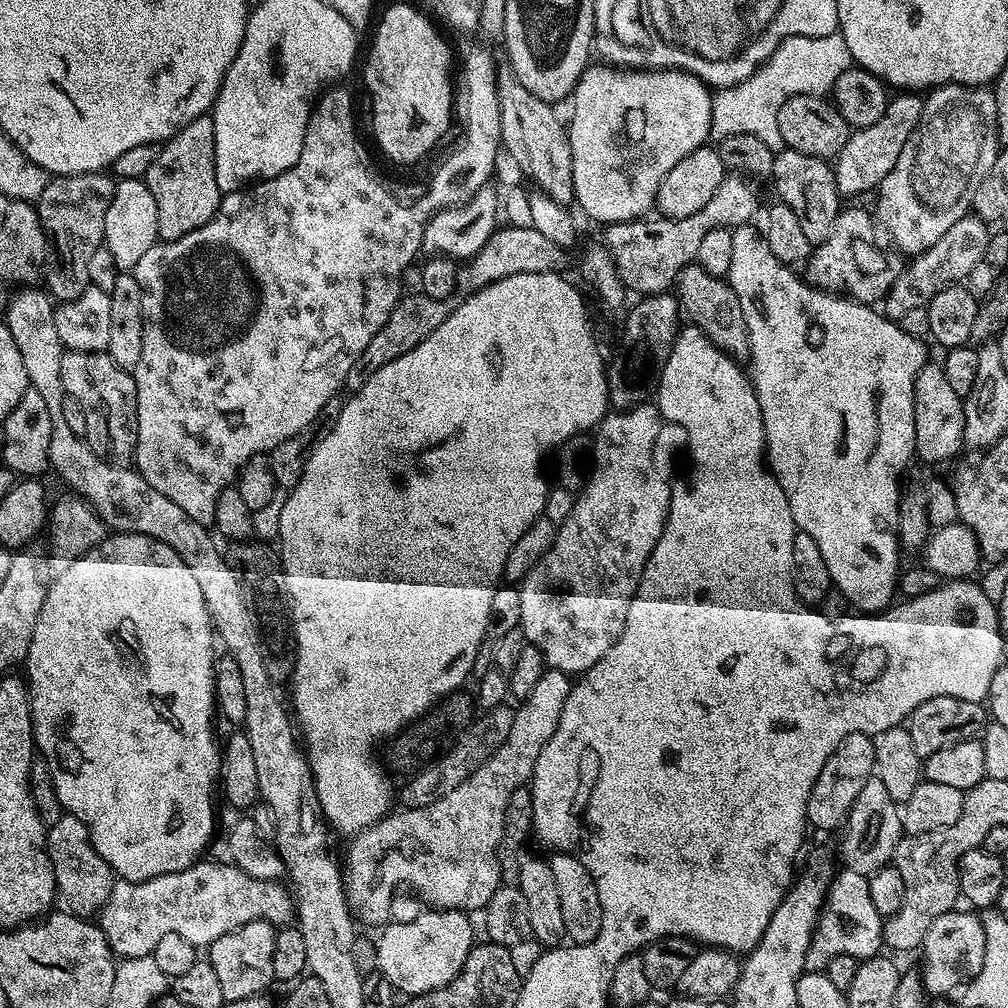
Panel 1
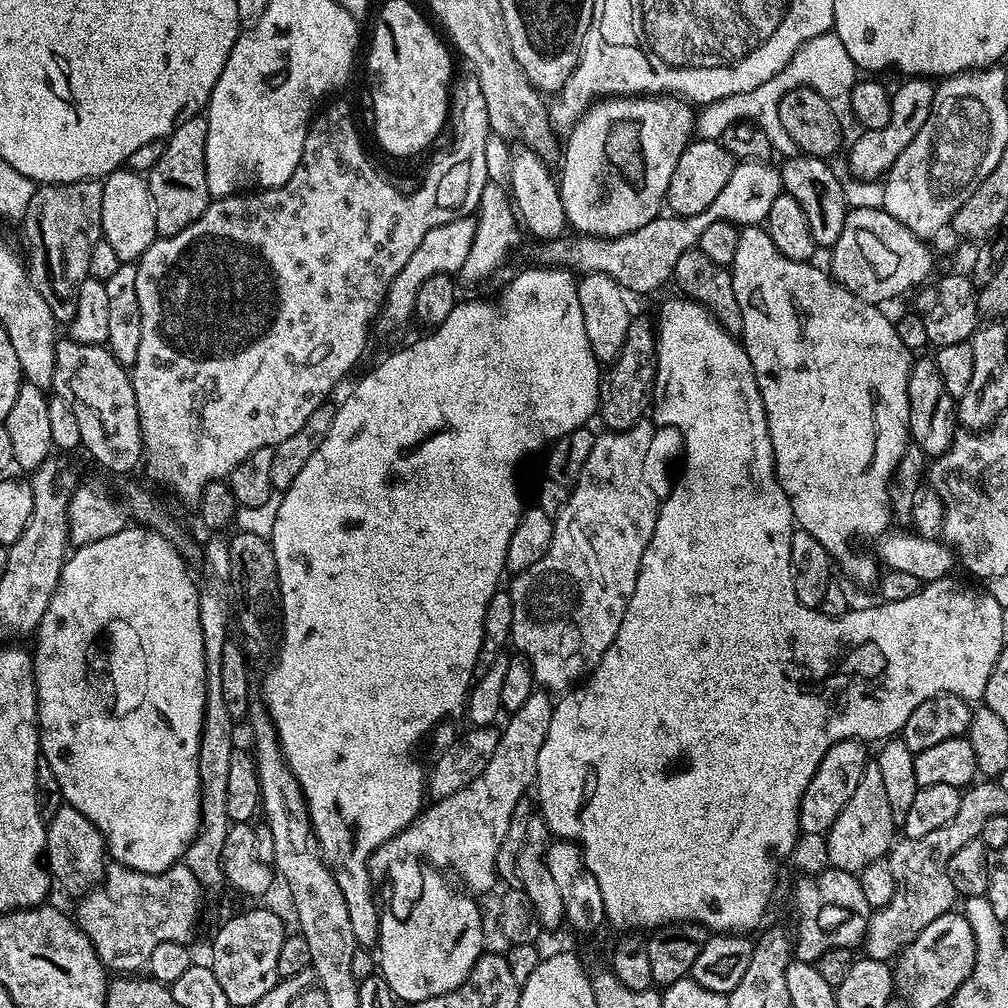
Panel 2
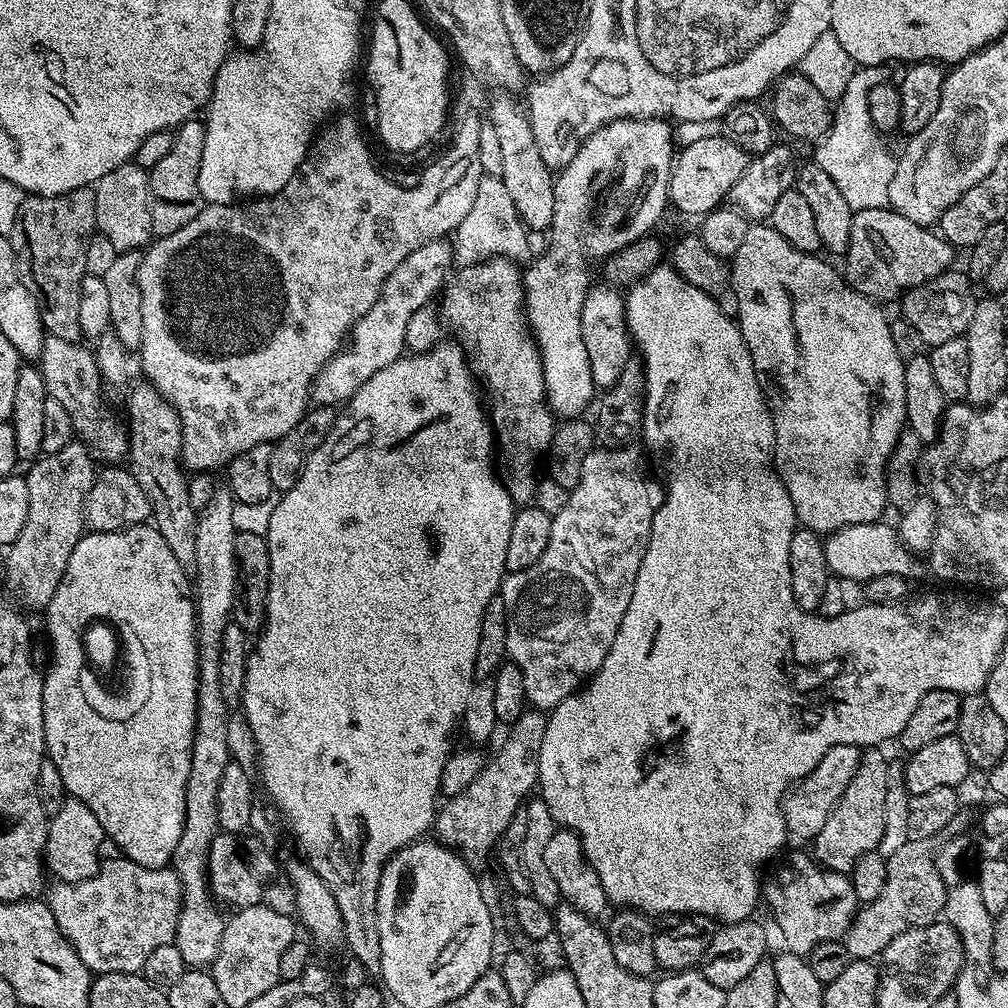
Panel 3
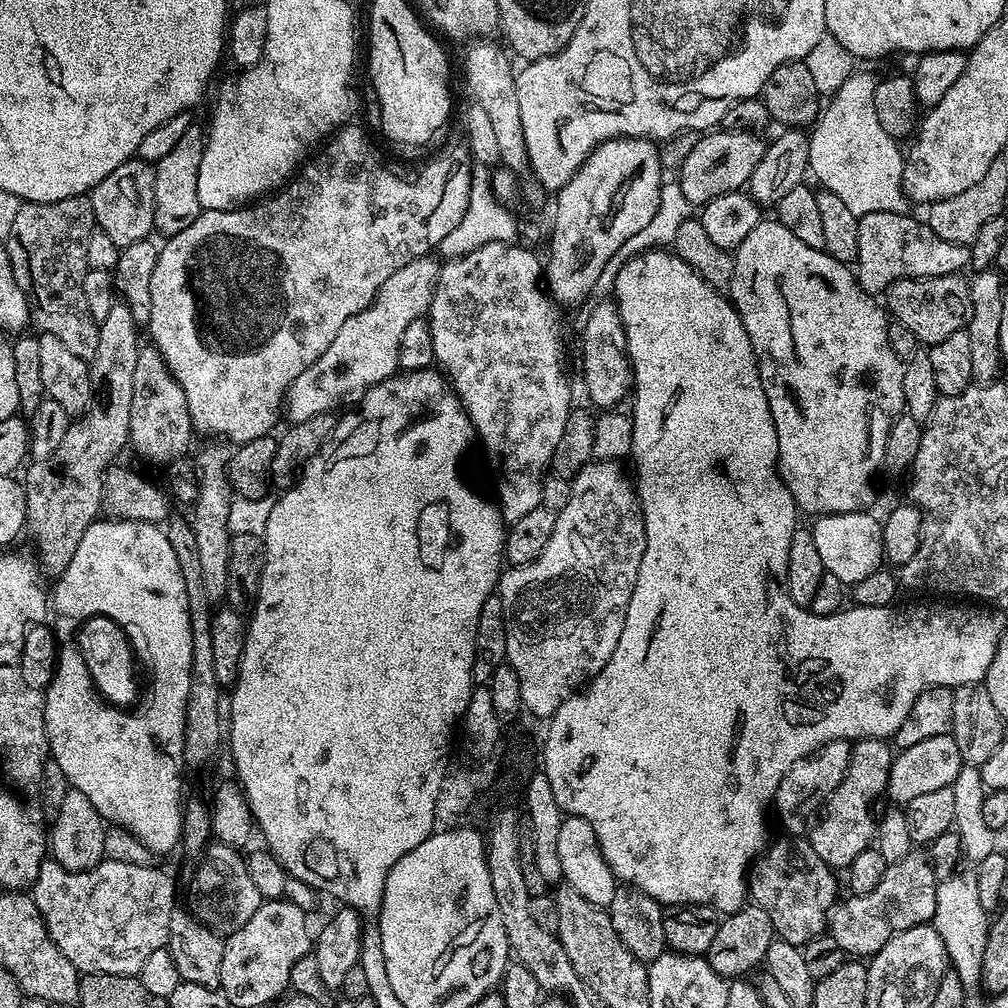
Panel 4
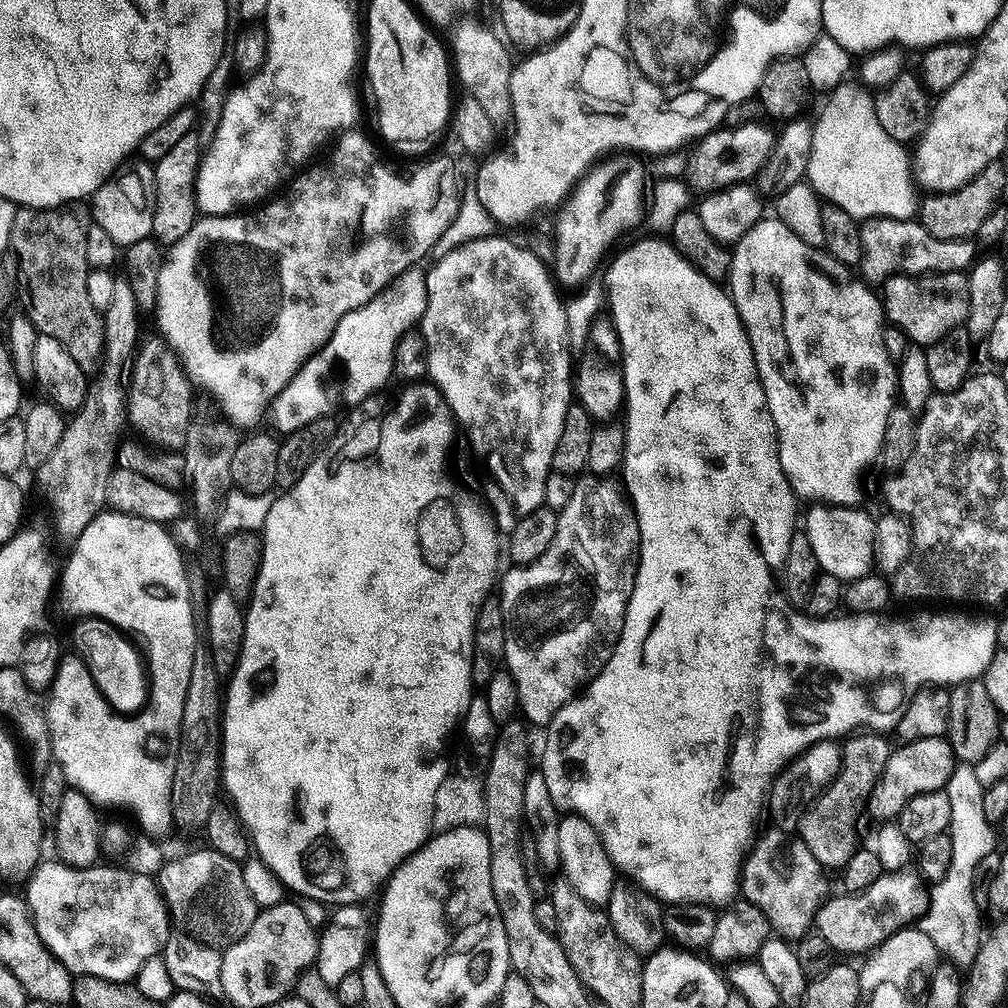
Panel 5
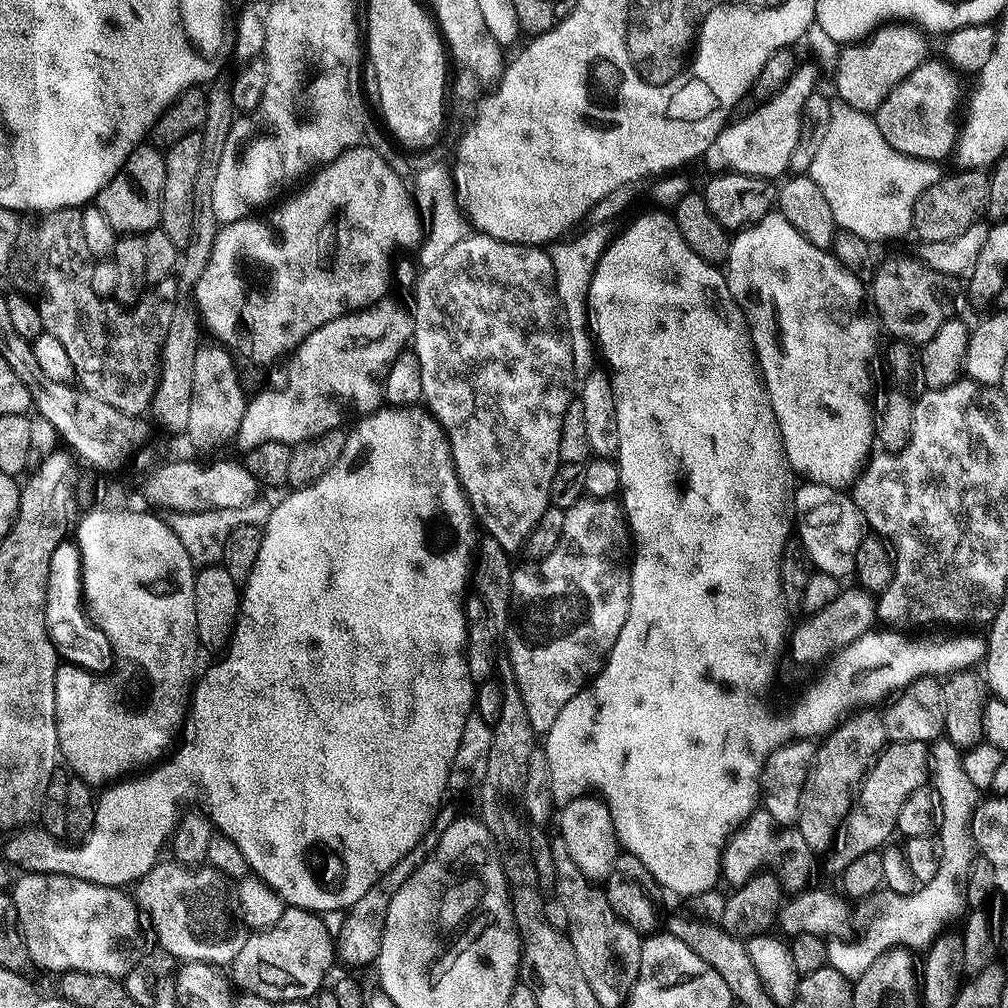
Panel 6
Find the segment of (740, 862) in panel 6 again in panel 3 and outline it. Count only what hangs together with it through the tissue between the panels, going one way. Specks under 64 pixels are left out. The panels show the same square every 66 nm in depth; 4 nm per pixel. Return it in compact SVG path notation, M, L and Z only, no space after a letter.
M792 852L786 856L775 865L776 873L763 881L762 900L772 907L776 928L784 939L783 947L806 958L814 946L843 940L848 935L848 927L858 911L858 901L852 881L845 873L832 872L821 866L809 853L809 857L804 852Z

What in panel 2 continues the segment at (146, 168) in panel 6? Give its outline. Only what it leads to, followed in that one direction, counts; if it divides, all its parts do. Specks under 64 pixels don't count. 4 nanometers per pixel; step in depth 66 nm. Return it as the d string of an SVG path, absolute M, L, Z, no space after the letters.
M117 170L103 177L102 238L110 242L114 254L122 262L139 261L140 255L158 239L156 231L156 207L148 189L148 181L141 173Z

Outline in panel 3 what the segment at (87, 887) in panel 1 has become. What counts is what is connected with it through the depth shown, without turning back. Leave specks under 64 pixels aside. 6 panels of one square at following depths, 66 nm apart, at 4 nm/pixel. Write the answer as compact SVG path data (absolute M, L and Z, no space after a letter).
M65 795L62 810L54 814L48 821L43 863L47 871L56 875L57 881L66 884L77 884L86 878L94 878L100 870L102 855L100 847L106 844L106 837L102 830L102 822L94 818L90 806L78 798Z

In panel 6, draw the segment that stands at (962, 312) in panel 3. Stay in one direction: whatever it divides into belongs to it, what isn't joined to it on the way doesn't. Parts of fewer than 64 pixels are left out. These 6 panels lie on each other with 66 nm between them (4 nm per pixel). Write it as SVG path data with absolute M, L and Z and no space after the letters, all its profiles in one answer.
M898 256L873 271L870 277L870 304L872 300L871 307L874 312L876 307L875 315L883 331L885 328L889 332L889 337L922 346L938 334L942 322L953 319L952 284L949 277L926 266L919 258L907 260L904 256Z

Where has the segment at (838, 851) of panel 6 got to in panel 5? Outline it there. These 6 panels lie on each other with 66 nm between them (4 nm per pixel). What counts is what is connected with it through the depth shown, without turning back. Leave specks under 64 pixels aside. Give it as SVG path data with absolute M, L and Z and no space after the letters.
M944 736L926 737L893 747L890 758L868 799L867 815L872 815L876 822L895 821L902 806L906 806L910 798L918 798L918 794L941 791L947 785L953 767L952 748Z

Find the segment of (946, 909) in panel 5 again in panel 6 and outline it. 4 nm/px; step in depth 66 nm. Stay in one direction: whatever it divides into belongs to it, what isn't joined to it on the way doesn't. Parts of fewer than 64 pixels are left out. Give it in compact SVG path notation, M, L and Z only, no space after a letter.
M940 738L935 741L931 745L930 748L930 784L931 787L936 788L938 790L938 794L940 795L940 822L938 825L938 847L940 849L940 861L938 862L938 874L934 874L934 878L930 878L930 882L926 882L925 884L919 885L916 891L912 893L910 896L906 896L900 899L897 899L895 902L896 905L893 908L888 908L885 910L881 916L876 917L872 925L869 926L868 929L865 930L864 936L860 936L857 940L848 941L848 938L832 938L827 941L828 946L828 967L833 968L834 970L838 970L838 974L842 974L843 976L848 977L849 981L855 982L859 980L860 975L868 969L873 962L876 961L878 957L881 956L883 952L889 952L890 949L897 947L898 942L908 942L904 940L924 940L923 942L931 942L936 939L937 936L941 935L949 927L948 924L951 920L959 921L961 917L965 915L966 912L966 889L968 886L968 875L970 874L970 870L972 869L972 861L976 859L978 855L978 849L976 847L976 842L972 838L972 815L976 810L977 804L980 803L982 796L979 791L977 791L973 782L970 782L969 775L966 774L966 770L963 769L961 764L962 752L961 749L955 748L955 746L946 738Z

